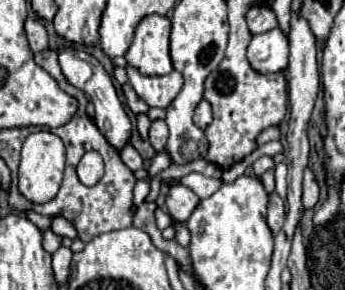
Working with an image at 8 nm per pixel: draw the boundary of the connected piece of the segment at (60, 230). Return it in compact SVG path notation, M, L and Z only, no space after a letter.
M55 216L55 218L53 218L51 230L53 230L55 234L65 236L65 238L71 238L71 240L75 240L75 238L77 238L77 230L75 230L75 226L73 226L69 220L61 218L61 216Z

